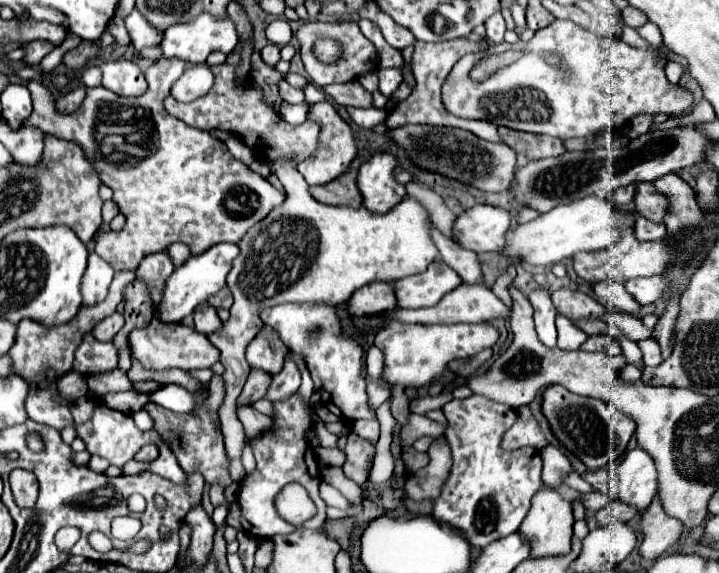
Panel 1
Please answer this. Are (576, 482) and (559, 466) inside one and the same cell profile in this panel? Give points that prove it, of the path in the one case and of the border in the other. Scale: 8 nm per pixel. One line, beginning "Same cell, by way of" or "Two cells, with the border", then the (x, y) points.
Two cells, with the border (565, 486), (565, 476), (568, 476), (569, 474), (575, 472)

